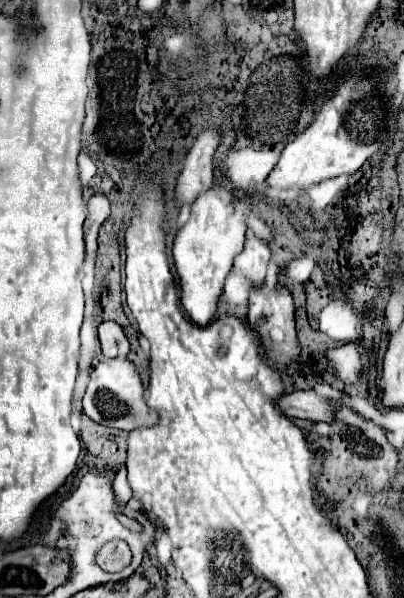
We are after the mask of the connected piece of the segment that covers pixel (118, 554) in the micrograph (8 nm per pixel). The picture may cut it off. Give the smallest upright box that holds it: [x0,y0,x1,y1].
[96,541,132,569]

